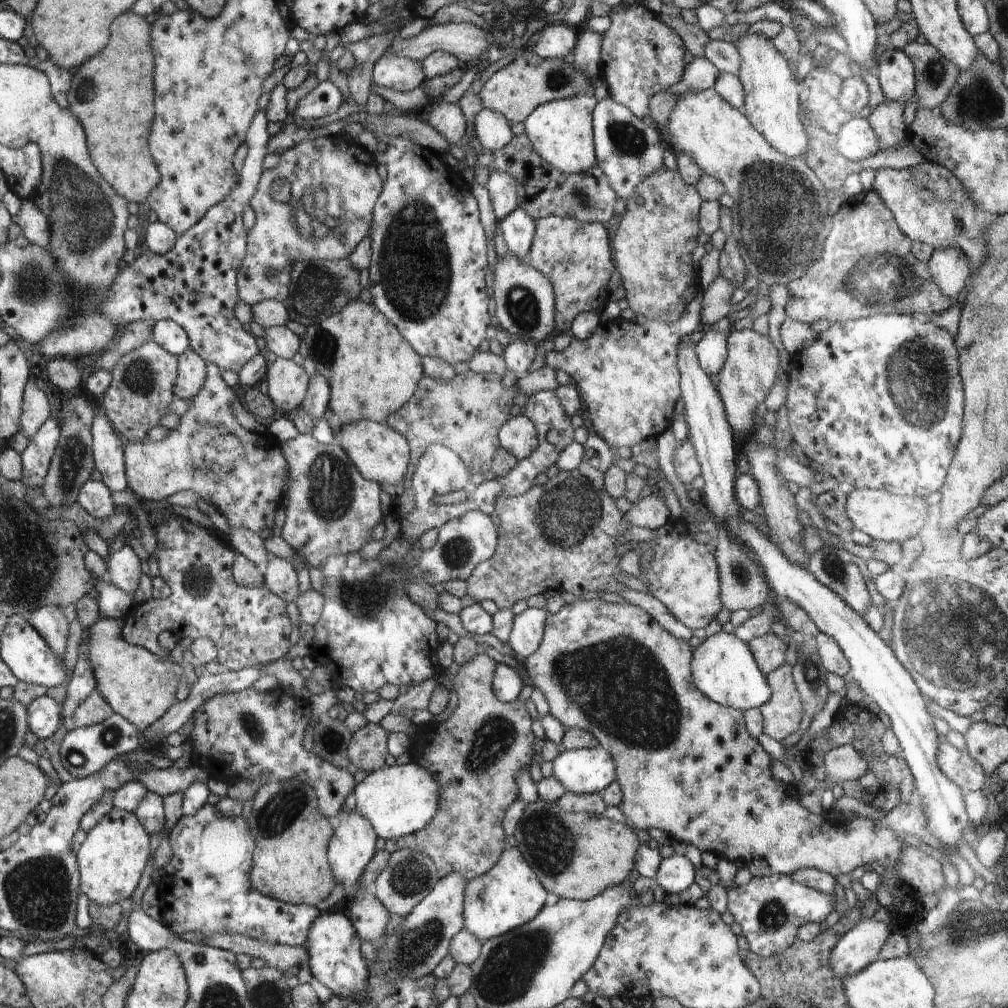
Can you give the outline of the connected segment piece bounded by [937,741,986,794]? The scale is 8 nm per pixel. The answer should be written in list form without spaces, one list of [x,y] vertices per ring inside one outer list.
[[[948,741],[939,744],[937,763],[944,776],[956,783],[965,794],[970,791],[985,791],[981,766],[966,753]]]

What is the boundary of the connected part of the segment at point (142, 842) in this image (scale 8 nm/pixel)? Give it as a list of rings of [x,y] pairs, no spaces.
[[[113,807],[113,810],[100,820],[96,827],[87,832],[86,839],[78,850],[78,868],[81,869],[81,889],[90,902],[108,906],[118,900],[130,900],[132,892],[142,878],[142,870],[146,868],[150,858],[150,838],[136,813],[129,813]]]

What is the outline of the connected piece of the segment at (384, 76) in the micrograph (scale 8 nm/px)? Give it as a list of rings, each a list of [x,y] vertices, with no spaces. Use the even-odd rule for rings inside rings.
[[[383,55],[373,68],[374,84],[395,91],[408,92],[426,80],[422,63],[402,55]]]

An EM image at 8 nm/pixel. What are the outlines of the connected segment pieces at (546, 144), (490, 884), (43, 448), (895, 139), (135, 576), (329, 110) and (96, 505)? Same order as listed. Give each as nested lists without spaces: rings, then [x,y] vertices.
[[[594,94],[550,101],[538,107],[524,120],[525,135],[529,137],[538,156],[551,165],[570,175],[585,174],[597,162],[596,145],[593,141],[593,112],[596,106]]]
[[[508,847],[500,862],[485,875],[469,880],[465,888],[465,927],[481,942],[505,935],[532,922],[546,904],[546,889],[518,847]]]
[[[52,416],[42,424],[21,453],[23,464],[21,481],[26,486],[43,486],[60,433],[59,420],[56,416]]]
[[[885,98],[871,110],[869,123],[880,141],[882,149],[897,148],[908,139],[908,125],[905,123],[905,105]]]
[[[124,545],[120,550],[110,554],[106,562],[107,579],[110,584],[122,589],[127,594],[133,595],[139,587],[142,573],[141,559],[134,553],[129,545]]]
[[[331,81],[319,82],[315,89],[297,102],[296,122],[299,124],[310,118],[324,118],[328,114],[334,114],[342,104],[341,93]]]
[[[88,479],[80,487],[76,502],[95,519],[108,519],[116,512],[111,490],[102,481]]]

